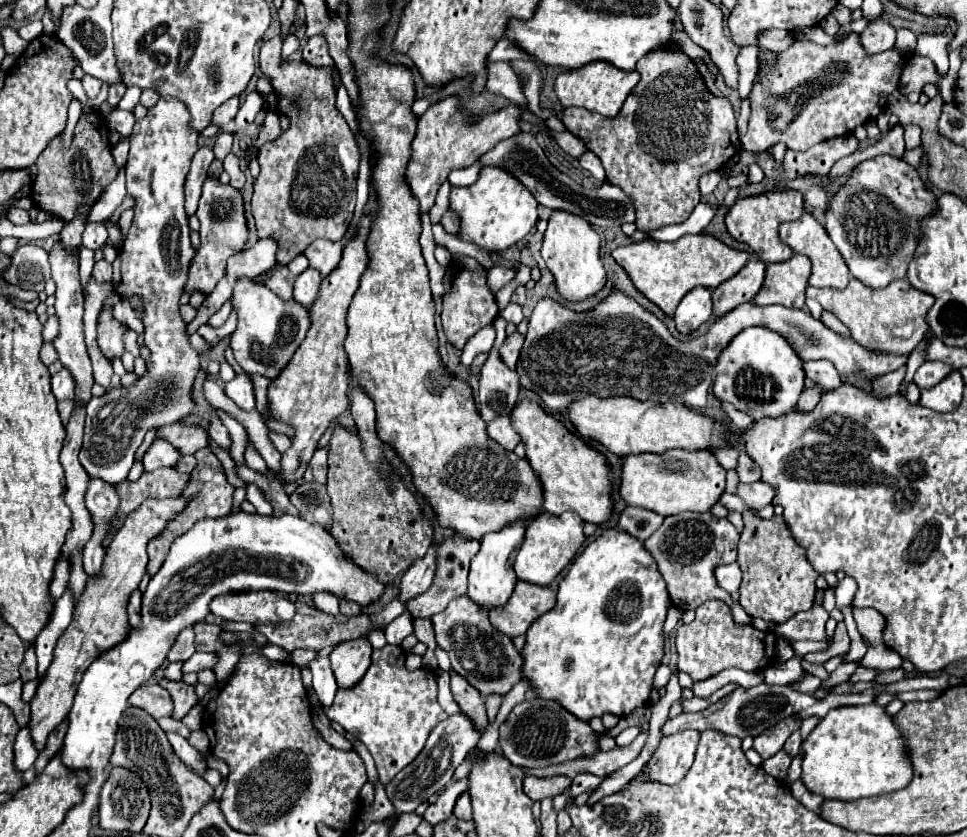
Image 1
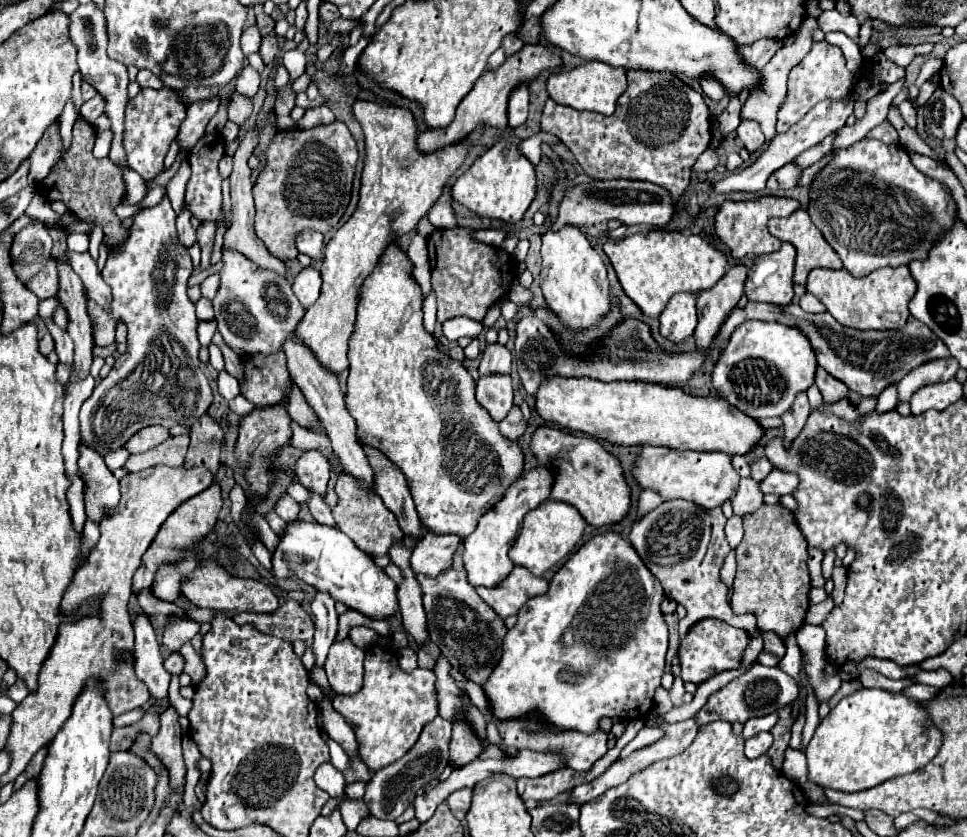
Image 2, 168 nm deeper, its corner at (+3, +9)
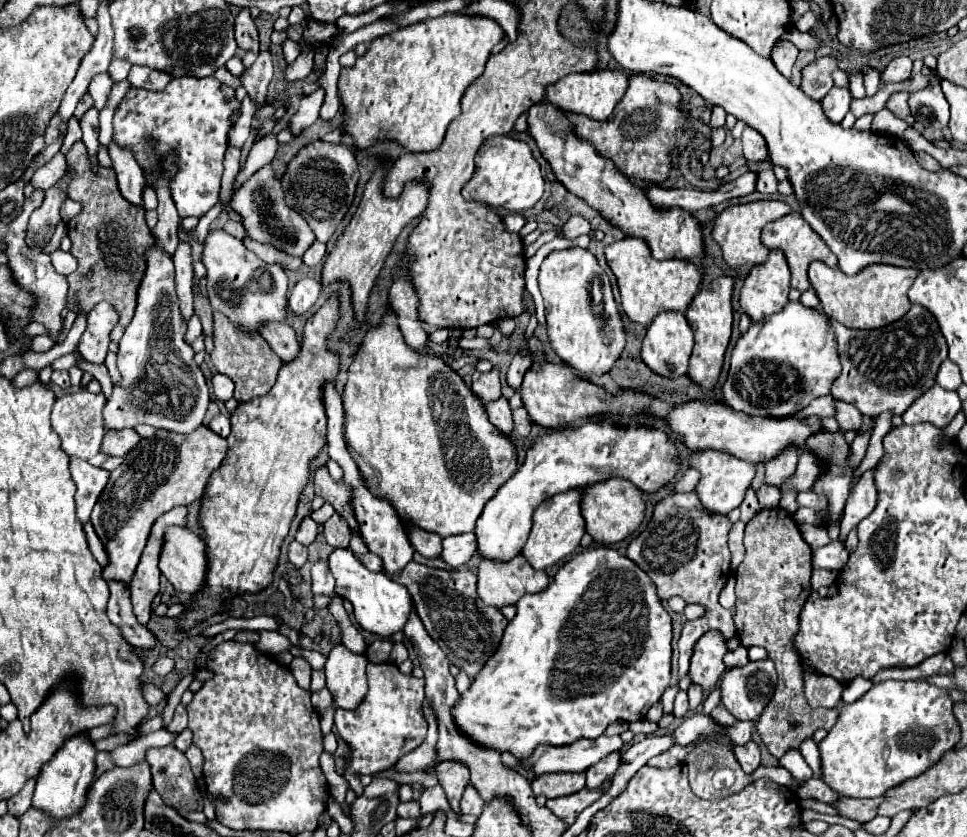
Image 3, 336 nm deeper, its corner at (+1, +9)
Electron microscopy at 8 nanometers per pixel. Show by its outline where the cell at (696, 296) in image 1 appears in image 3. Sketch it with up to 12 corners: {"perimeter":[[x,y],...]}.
{"perimeter":[[682,312],[648,326],[642,360],[660,376],[688,372],[694,332]]}

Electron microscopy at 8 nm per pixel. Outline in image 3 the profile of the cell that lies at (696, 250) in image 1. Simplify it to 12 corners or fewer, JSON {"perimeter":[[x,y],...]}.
{"perimeter":[[642,238],[604,248],[622,308],[648,326],[684,312],[702,282],[690,260],[654,260]]}

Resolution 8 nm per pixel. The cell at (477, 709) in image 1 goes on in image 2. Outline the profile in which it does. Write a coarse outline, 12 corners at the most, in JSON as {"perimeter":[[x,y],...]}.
{"perimeter":[[456,720],[448,764],[462,768],[476,760],[482,742],[464,720]]}

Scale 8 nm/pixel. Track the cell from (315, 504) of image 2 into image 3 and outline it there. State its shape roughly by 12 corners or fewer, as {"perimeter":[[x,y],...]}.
{"perimeter":[[334,514],[324,524],[326,542],[334,548],[348,548],[350,528]]}

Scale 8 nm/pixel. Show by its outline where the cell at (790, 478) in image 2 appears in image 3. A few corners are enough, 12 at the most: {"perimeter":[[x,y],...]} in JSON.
{"perimeter":[[802,452],[796,472],[782,484],[806,492],[818,478],[818,460]]}

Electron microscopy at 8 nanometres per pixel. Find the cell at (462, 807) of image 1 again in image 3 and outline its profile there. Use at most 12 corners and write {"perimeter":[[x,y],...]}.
{"perimeter":[[472,784],[460,800],[462,814],[480,816],[482,796]]}

